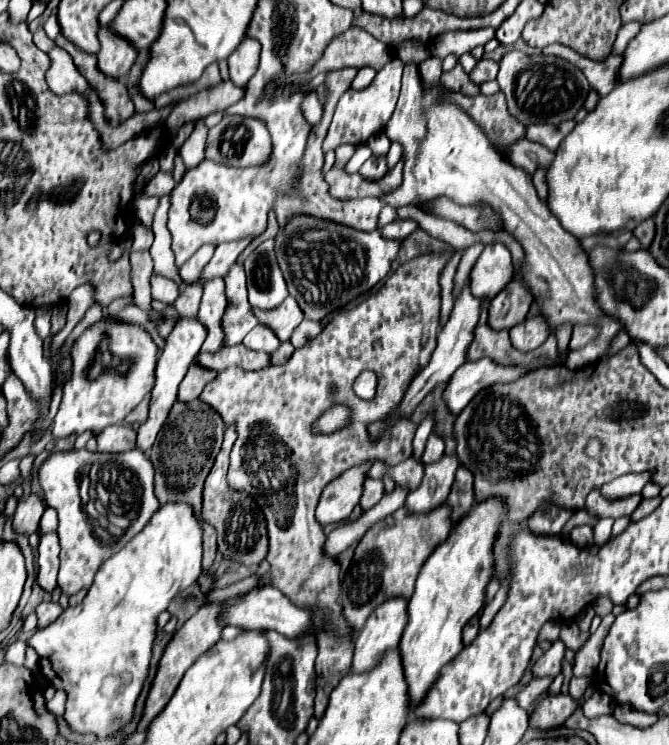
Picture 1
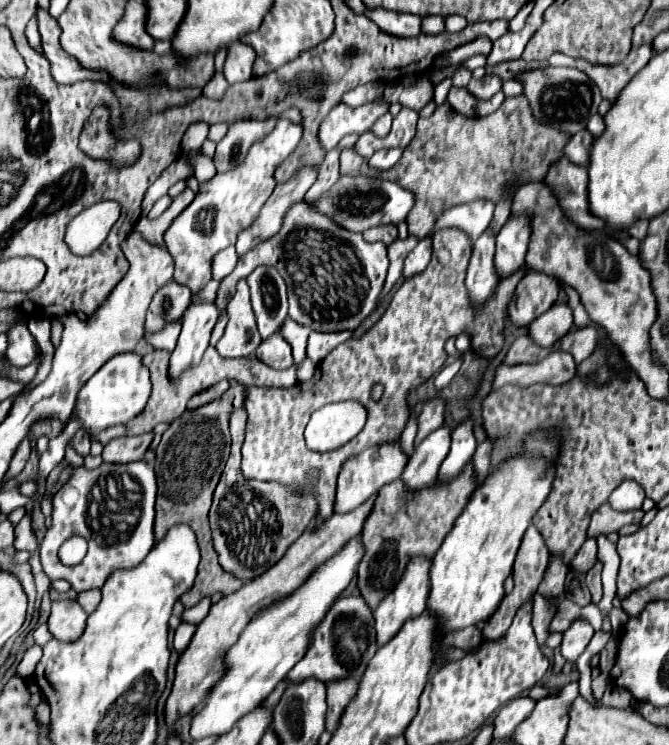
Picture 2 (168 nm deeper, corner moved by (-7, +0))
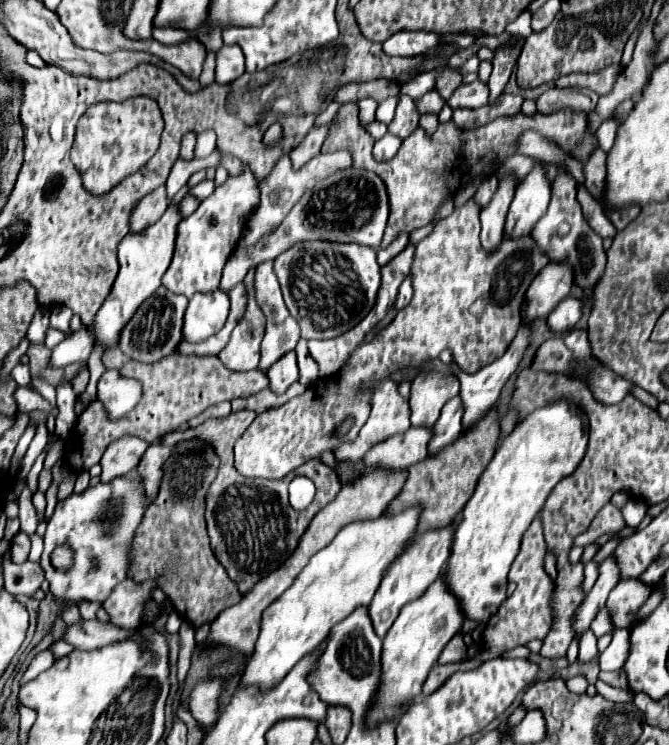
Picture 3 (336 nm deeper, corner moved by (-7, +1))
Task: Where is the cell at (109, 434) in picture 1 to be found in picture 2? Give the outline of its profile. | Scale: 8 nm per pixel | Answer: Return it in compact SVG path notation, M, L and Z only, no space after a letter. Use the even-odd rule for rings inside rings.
M143 434L133 438L115 438L103 448L103 460L117 462L117 464L135 462L145 456L151 440L153 440L153 434Z

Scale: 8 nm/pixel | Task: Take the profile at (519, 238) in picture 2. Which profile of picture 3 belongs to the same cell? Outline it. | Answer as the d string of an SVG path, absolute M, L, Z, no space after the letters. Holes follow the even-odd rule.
M535 165L517 185L515 199L507 213L505 237L529 235L531 227L545 215L551 199L551 181L541 165Z

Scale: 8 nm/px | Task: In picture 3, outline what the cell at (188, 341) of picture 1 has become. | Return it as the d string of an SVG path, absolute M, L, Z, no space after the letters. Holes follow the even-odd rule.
M223 289L195 293L185 313L183 335L187 341L203 341L217 333L229 315L229 297Z

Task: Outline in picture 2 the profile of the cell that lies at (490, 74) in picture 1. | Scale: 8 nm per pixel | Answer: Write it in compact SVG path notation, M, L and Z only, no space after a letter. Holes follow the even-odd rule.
M487 74L481 80L471 80L467 84L467 90L473 96L479 96L479 100L489 100L495 92L501 90L501 84L503 84L503 80L497 74Z

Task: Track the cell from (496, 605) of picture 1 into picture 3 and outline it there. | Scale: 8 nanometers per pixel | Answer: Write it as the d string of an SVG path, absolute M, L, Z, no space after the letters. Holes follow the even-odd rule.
M535 517L533 523L529 525L529 529L523 533L521 549L519 549L519 553L509 569L509 575L507 575L507 579L515 581L517 587L515 587L513 595L503 601L499 611L487 621L487 625L483 629L483 639L481 639L481 653L475 655L471 661L461 661L455 665L435 665L423 683L423 697L429 697L431 693L435 693L453 673L477 669L485 661L503 655L507 649L525 645L531 639L543 639L543 635L547 635L547 627L551 625L551 579L543 569L545 553L547 553L547 547L545 547L545 539L543 539L541 519Z

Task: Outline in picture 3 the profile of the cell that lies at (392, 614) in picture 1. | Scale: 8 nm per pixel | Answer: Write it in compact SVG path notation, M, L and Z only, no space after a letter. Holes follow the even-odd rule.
M453 525L437 529L437 531L435 529L425 531L425 533L417 535L415 539L411 539L411 543L401 553L401 557L391 565L383 583L379 585L379 591L375 593L375 597L369 605L369 617L373 621L373 629L381 639L385 637L385 633L397 619L401 607L405 603L421 597L425 593L425 587L431 585L443 573L443 567L447 565L447 559L451 555L451 543L453 543Z

